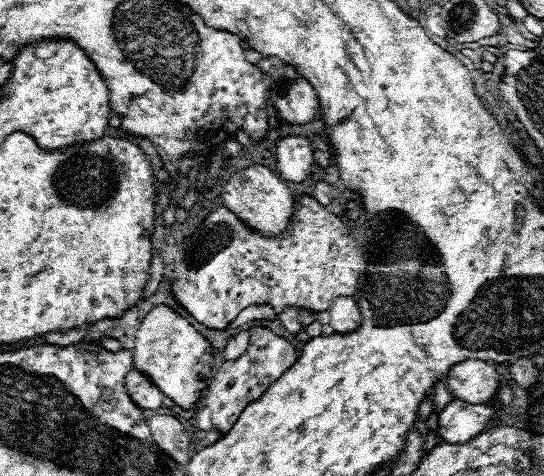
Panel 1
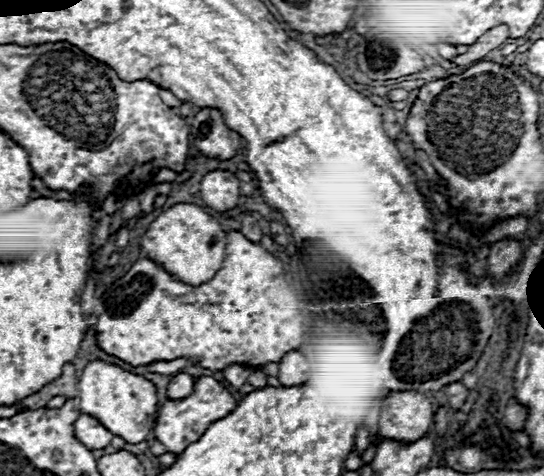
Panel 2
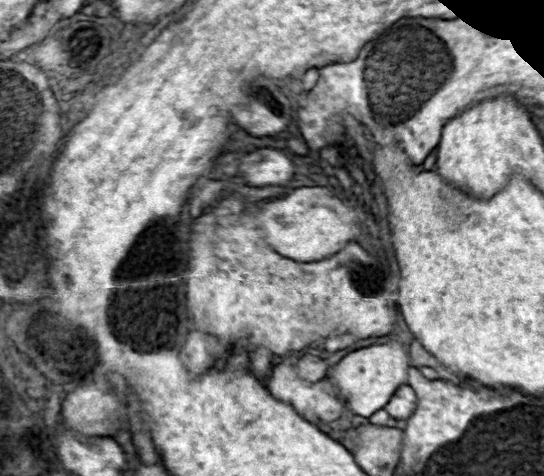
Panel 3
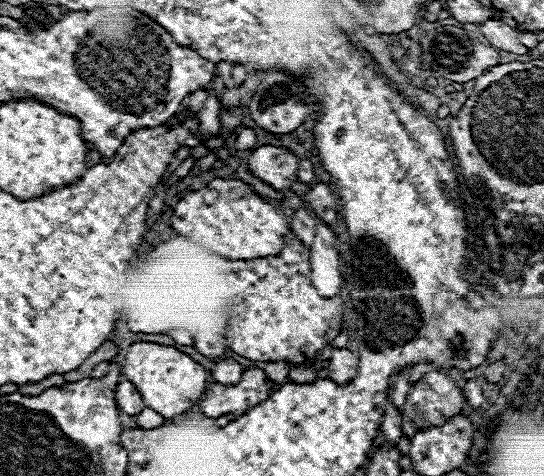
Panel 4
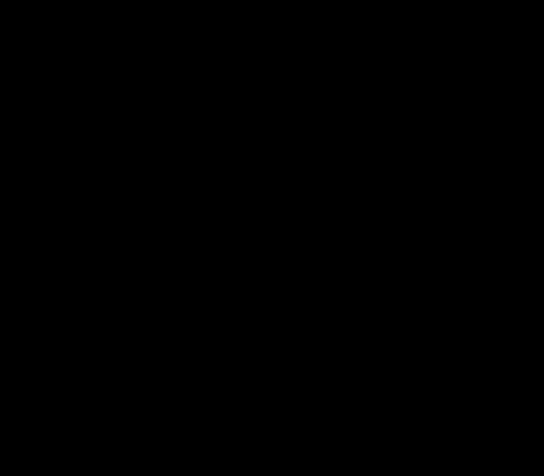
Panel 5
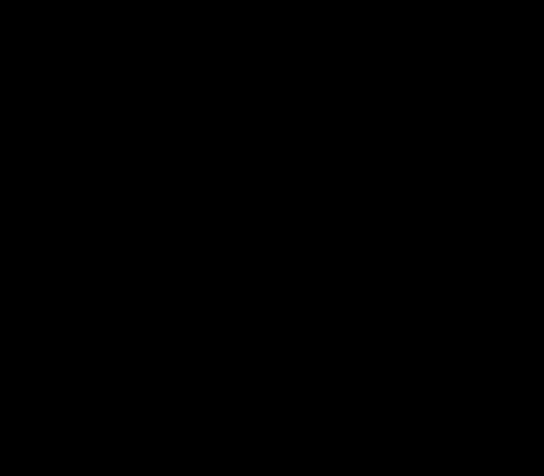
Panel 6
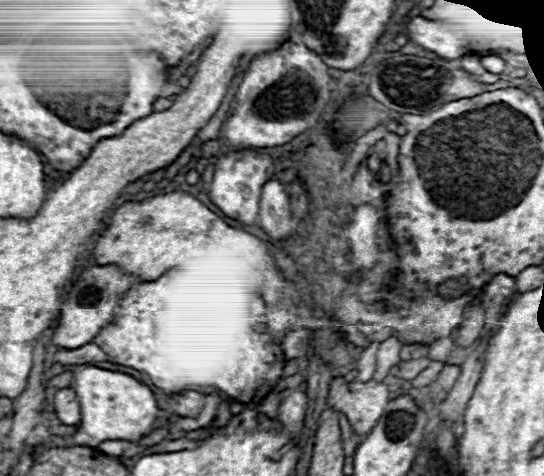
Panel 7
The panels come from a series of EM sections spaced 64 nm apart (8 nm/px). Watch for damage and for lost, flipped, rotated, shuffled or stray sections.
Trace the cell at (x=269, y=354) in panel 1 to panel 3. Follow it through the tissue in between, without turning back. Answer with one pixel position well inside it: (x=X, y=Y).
(x=319, y=402)

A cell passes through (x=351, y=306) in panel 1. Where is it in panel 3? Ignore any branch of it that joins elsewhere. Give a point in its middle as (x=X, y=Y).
(x=196, y=354)

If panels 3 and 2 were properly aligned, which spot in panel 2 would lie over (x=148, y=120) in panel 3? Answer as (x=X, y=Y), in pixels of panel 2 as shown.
(x=320, y=139)

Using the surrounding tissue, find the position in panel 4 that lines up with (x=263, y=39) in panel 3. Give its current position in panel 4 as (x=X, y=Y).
(x=271, y=40)

